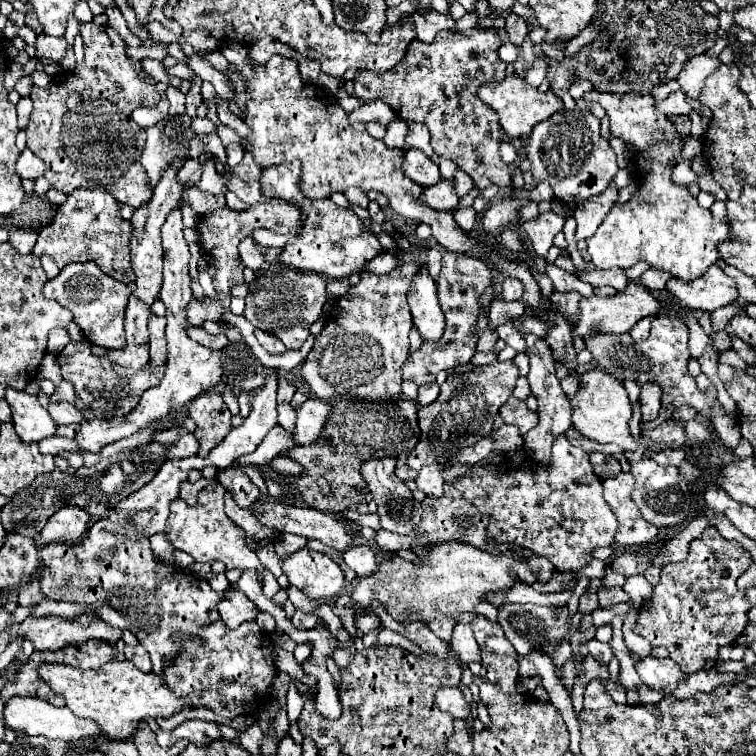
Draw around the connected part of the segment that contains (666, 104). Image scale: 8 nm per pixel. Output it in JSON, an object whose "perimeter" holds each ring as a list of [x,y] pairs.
{"perimeter":[[[671,92],[667,98],[655,100],[655,108],[659,112],[667,114],[667,116],[673,116],[673,114],[689,114],[691,112],[691,106],[687,106],[683,92]]]}

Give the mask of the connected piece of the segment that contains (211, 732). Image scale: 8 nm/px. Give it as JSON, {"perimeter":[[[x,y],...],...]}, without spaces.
{"perimeter":[[[201,720],[183,722],[171,734],[157,734],[157,742],[163,748],[169,748],[173,742],[177,742],[181,738],[185,738],[197,746],[203,746],[203,744],[211,744],[215,738],[221,738],[221,734],[219,734],[215,722],[201,722]]]}

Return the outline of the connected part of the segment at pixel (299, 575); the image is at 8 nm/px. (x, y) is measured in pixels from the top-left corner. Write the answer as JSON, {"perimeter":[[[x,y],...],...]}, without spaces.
{"perimeter":[[[299,550],[281,560],[289,584],[301,590],[307,598],[327,602],[341,594],[347,586],[345,572],[327,554]]]}

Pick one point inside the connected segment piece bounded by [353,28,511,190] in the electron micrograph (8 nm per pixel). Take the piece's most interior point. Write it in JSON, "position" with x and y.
{"position":[436,83]}

